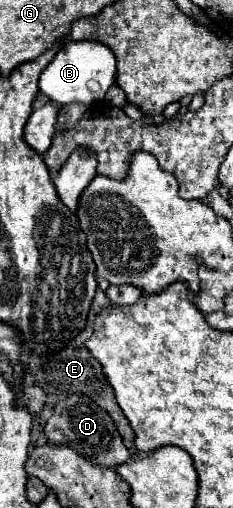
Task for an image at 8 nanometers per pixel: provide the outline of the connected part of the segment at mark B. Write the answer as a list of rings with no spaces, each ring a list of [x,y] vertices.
[[[81,40],[65,42],[55,58],[47,64],[39,78],[39,90],[59,106],[67,104],[85,104],[91,106],[101,102],[109,86],[115,84],[115,54],[101,42]]]

